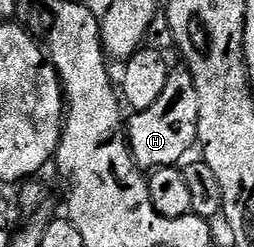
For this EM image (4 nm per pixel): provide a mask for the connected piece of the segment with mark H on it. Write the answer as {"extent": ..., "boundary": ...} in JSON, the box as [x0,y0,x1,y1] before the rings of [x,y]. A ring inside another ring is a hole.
{"extent":[126,66,201,173],"boundary":[[[186,66],[168,70],[165,90],[161,97],[149,105],[149,109],[134,112],[126,120],[127,143],[131,146],[131,156],[135,164],[150,173],[161,167],[174,167],[188,158],[191,150],[196,150],[199,141],[199,114],[201,101],[197,101],[197,85]]]}

